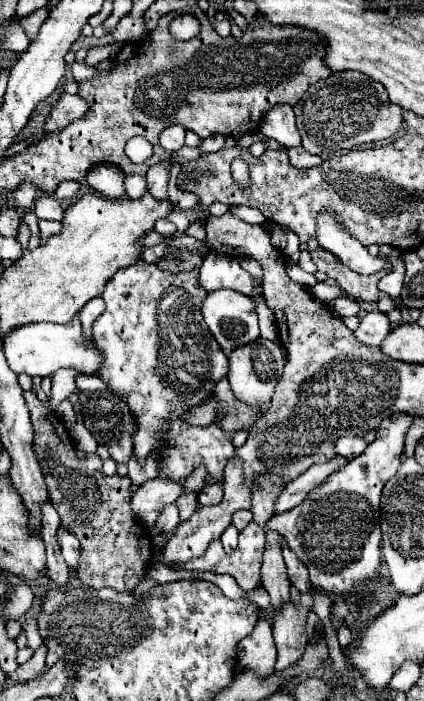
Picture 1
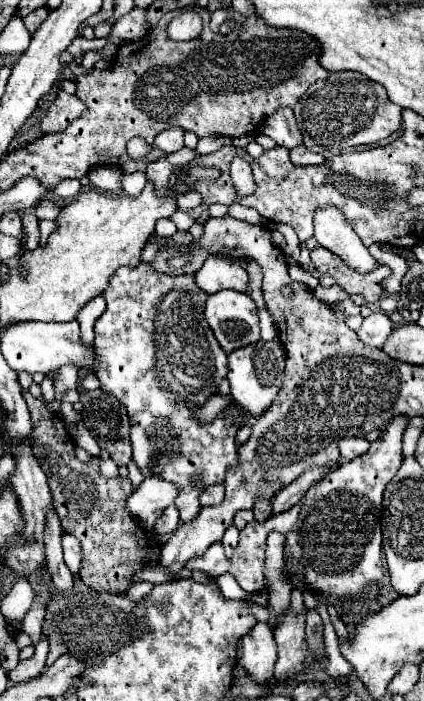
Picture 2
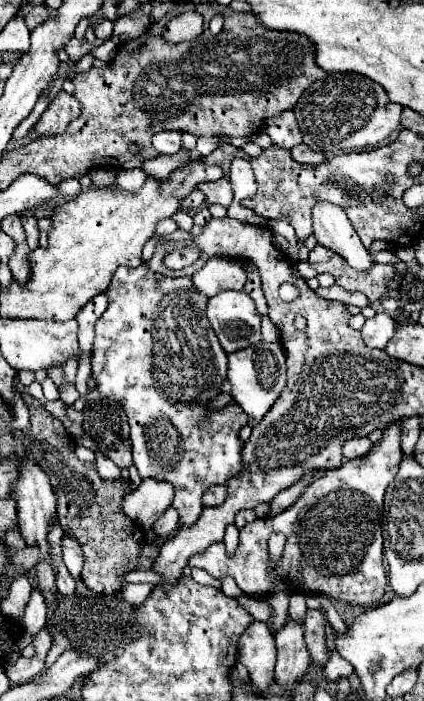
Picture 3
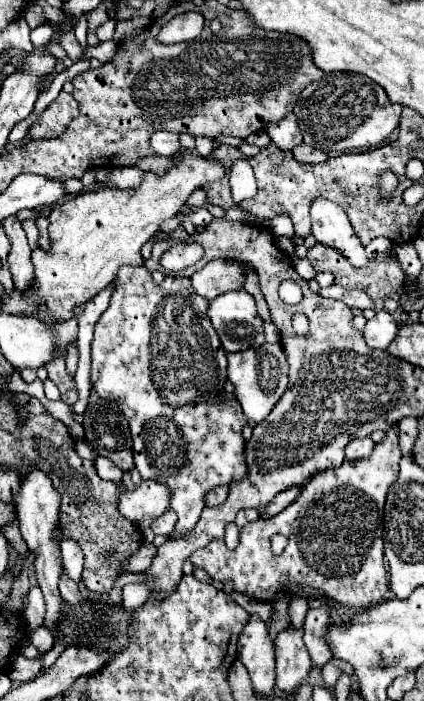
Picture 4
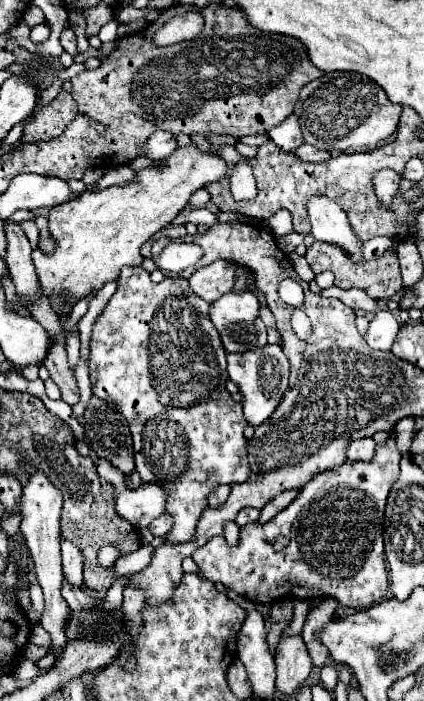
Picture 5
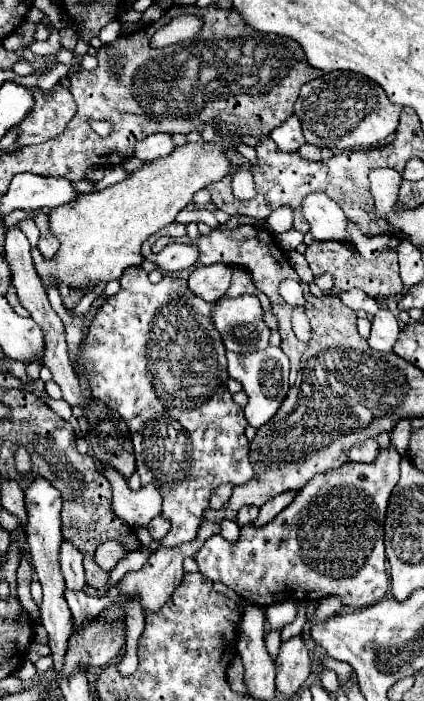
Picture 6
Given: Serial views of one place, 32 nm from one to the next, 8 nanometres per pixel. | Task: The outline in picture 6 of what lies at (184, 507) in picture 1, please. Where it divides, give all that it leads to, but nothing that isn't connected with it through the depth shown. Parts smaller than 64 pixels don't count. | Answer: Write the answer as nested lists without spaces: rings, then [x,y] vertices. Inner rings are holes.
[[[128,268],[122,278],[120,278],[120,292],[116,296],[110,296],[106,300],[106,304],[96,312],[86,338],[78,344],[78,354],[76,354],[76,368],[84,370],[84,376],[88,380],[88,388],[92,392],[94,400],[100,400],[102,404],[106,404],[108,408],[116,410],[124,422],[130,428],[132,434],[132,444],[134,444],[134,454],[136,454],[136,472],[142,478],[142,484],[154,484],[156,488],[160,488],[160,494],[164,498],[162,504],[162,516],[166,520],[170,520],[172,528],[170,532],[160,540],[162,546],[178,546],[182,542],[190,542],[196,538],[196,496],[210,496],[212,490],[224,482],[236,482],[236,484],[246,484],[248,480],[252,480],[254,476],[254,468],[250,464],[248,458],[248,450],[250,450],[250,442],[244,436],[244,430],[248,426],[246,418],[244,418],[244,410],[232,400],[232,394],[228,392],[228,372],[226,372],[226,348],[220,340],[220,334],[214,328],[212,322],[212,310],[216,308],[216,302],[206,302],[200,296],[192,294],[186,280],[180,278],[162,278],[158,284],[150,284],[148,274],[142,268]]]

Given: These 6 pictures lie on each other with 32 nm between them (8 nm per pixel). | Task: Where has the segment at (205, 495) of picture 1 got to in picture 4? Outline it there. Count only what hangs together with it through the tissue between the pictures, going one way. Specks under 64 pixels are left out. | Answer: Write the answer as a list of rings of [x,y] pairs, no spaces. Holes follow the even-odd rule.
[[[216,486],[212,488],[212,492],[208,492],[206,506],[220,506],[226,502],[226,498],[228,498],[228,486]]]

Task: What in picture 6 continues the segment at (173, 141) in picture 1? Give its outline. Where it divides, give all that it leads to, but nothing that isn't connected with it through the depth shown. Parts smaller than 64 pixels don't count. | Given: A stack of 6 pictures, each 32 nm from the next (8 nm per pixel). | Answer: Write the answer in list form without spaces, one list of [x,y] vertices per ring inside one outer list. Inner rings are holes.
[[[150,134],[136,142],[134,156],[138,160],[154,160],[154,158],[170,154],[172,150],[174,150],[174,142],[170,134]]]

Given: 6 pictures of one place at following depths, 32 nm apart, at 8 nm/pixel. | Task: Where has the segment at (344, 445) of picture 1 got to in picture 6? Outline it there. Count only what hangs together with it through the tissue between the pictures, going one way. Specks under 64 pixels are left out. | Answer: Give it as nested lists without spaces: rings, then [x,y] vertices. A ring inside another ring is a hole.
[[[366,440],[366,442],[360,442],[356,444],[352,450],[350,450],[350,460],[352,462],[364,462],[364,464],[370,464],[378,458],[380,454],[380,446],[376,440]]]

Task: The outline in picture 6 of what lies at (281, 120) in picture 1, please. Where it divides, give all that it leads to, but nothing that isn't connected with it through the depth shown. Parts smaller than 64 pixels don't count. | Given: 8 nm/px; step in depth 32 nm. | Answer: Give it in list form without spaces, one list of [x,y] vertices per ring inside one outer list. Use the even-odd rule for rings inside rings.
[[[290,116],[282,126],[274,128],[270,138],[276,142],[276,146],[282,152],[286,153],[298,151],[300,146],[306,142],[302,128],[300,128],[300,120],[296,120],[296,116]]]

